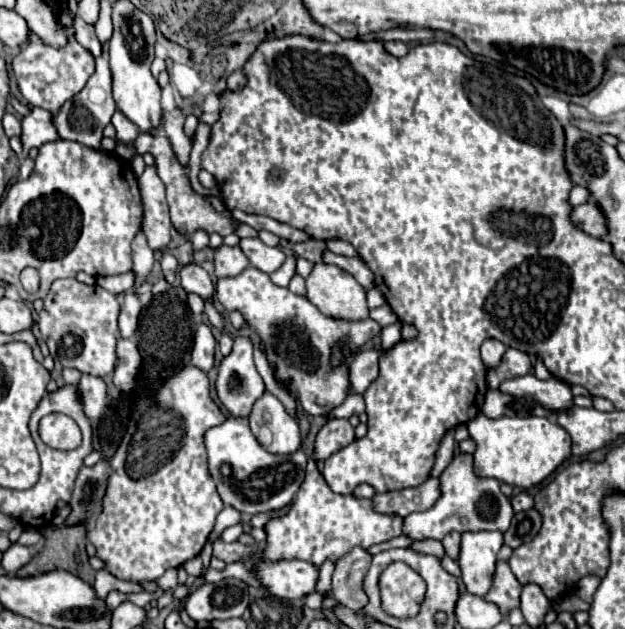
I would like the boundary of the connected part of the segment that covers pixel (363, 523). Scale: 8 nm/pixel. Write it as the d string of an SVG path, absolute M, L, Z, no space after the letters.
M309 460L307 476L291 504L291 510L283 518L269 520L267 530L267 546L265 546L265 560L305 560L321 566L327 558L339 560L355 546L369 548L379 542L387 542L395 536L401 536L403 518L401 516L385 516L377 514L371 508L371 500L361 500L353 496L341 496L331 492L325 478L317 470L317 464Z

